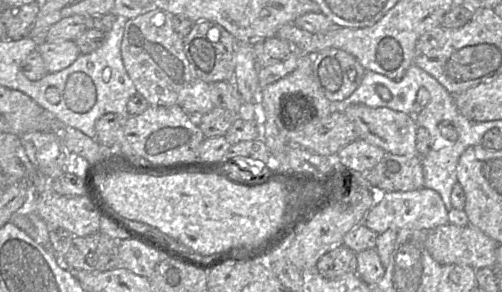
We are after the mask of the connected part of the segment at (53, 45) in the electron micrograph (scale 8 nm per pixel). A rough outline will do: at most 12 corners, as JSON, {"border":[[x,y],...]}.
{"border":[[38,41],[48,73],[69,67],[81,54],[75,41]]}

